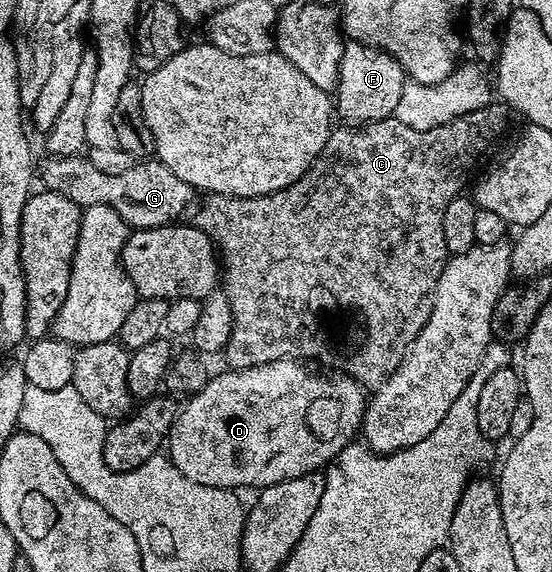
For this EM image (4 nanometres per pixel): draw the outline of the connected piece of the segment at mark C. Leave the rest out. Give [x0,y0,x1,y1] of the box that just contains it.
[195,117,469,389]

